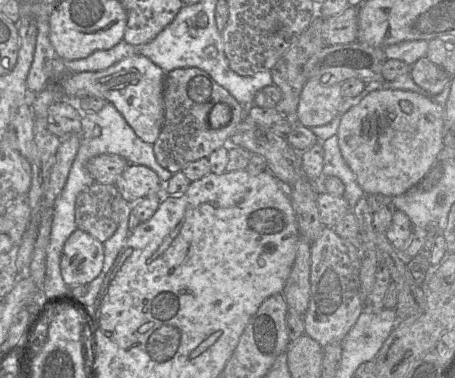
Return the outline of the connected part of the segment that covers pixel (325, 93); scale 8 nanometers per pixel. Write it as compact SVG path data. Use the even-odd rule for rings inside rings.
M307 80L298 104L299 123L308 128L328 124L338 114L343 99L341 84L321 85L317 80Z

